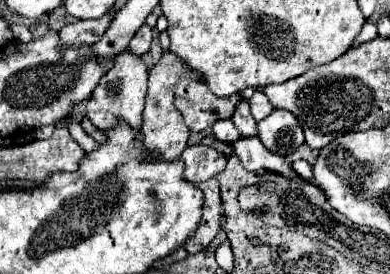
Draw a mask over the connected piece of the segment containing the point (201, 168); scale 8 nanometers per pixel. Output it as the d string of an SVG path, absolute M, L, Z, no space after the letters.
M189 145L183 151L181 161L185 163L183 177L189 183L203 183L203 181L209 181L211 177L215 177L217 173L221 173L225 169L227 157L213 147Z

